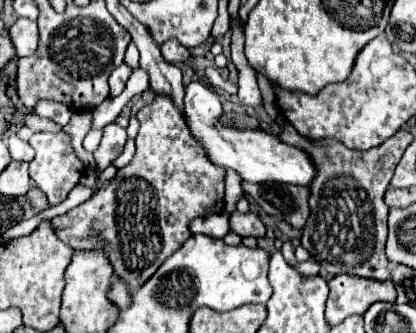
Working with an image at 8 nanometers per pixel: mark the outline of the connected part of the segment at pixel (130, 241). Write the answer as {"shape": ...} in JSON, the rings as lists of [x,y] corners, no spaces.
{"shape":[[[156,95],[154,101],[144,105],[136,117],[140,121],[140,131],[136,135],[134,159],[122,167],[112,181],[104,183],[86,203],[52,219],[56,235],[72,249],[90,247],[92,243],[98,243],[98,247],[108,245],[114,273],[122,275],[122,279],[126,279],[134,291],[138,291],[158,271],[158,267],[184,245],[184,241],[190,237],[188,223],[192,219],[224,210],[226,179],[226,169],[210,163],[202,147],[194,143],[194,137],[186,129],[182,111],[174,105],[170,95]]]}

